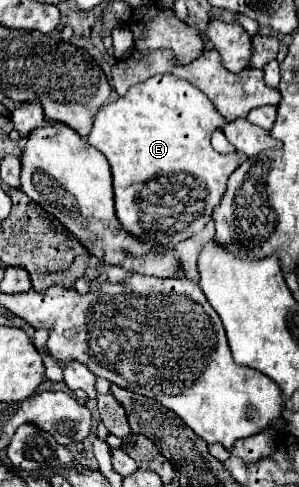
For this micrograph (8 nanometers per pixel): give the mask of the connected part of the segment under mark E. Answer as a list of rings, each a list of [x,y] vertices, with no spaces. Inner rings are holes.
[[[169,73],[155,75],[133,85],[127,95],[97,111],[87,143],[99,149],[111,163],[117,217],[125,231],[143,241],[167,245],[181,243],[205,227],[213,209],[221,201],[221,195],[225,193],[227,177],[239,165],[237,153],[221,155],[211,147],[211,135],[219,125],[225,125],[225,119],[215,111],[207,95]],[[189,179],[193,179],[197,187],[205,187],[205,199],[201,199],[201,207],[197,207],[197,211],[181,211],[181,207],[177,207],[177,191],[189,191]]]

